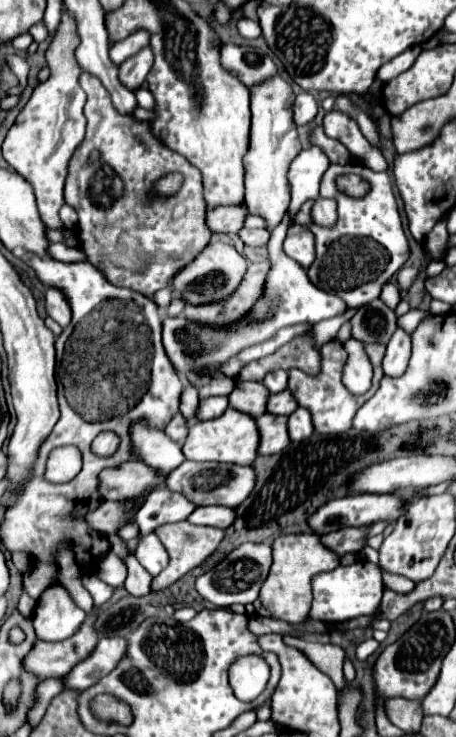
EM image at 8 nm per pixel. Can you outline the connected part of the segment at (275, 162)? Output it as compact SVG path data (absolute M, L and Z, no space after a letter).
M274 75L270 79L264 79L256 85L250 87L250 109L252 109L252 131L250 131L250 149L244 157L244 167L246 167L246 199L244 205L252 215L260 215L266 221L266 231L272 231L286 213L286 205L290 203L290 187L286 181L288 167L292 159L298 155L300 141L296 133L296 123L292 119L292 103L294 103L294 93L288 81L284 81L280 75Z

